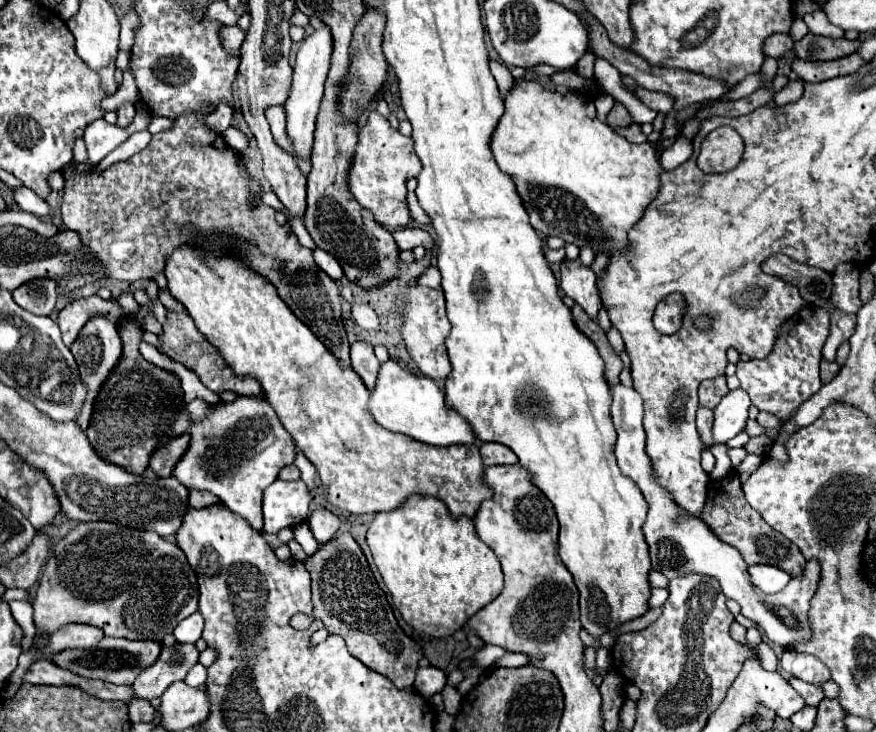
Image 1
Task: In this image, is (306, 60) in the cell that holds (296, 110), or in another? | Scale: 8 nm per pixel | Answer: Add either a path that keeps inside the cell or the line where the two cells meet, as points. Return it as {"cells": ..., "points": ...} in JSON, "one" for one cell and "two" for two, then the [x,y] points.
{"cells":"one","points":[[302,85]]}

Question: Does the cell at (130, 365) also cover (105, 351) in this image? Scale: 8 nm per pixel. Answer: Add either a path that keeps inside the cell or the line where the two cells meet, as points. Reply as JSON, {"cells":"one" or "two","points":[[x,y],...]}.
{"cells":"two","points":[[104,382],[109,379],[112,371],[116,368],[116,363],[120,362],[120,357],[123,355],[123,345],[118,327]]}

